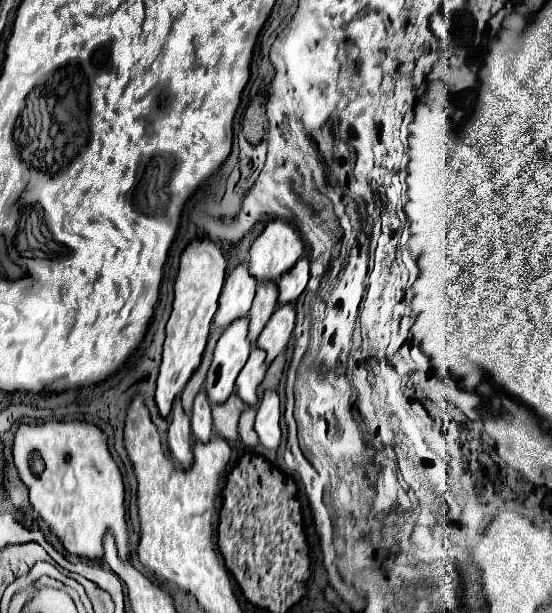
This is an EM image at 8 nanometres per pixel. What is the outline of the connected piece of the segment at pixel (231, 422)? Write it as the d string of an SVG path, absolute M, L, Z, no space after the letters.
M232 394L224 404L212 406L214 430L218 432L220 438L224 438L228 442L238 440L238 420L246 408L248 406L238 398L238 394Z

